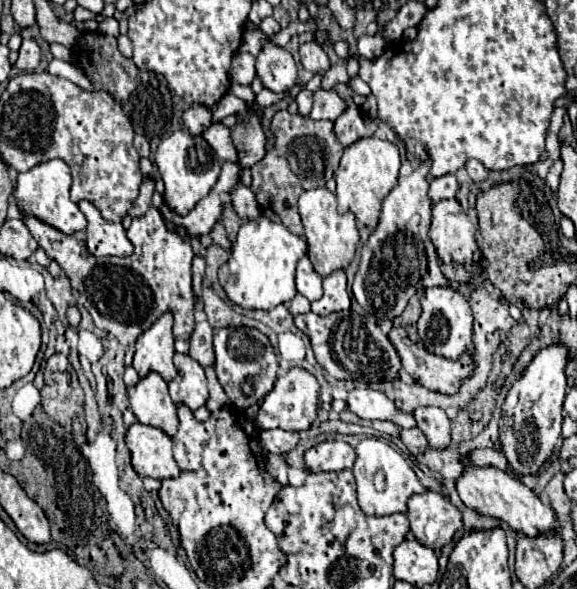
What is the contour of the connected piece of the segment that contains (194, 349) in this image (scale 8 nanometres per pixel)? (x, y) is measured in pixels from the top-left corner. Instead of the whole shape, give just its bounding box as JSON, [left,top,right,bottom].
[190,321,214,367]

